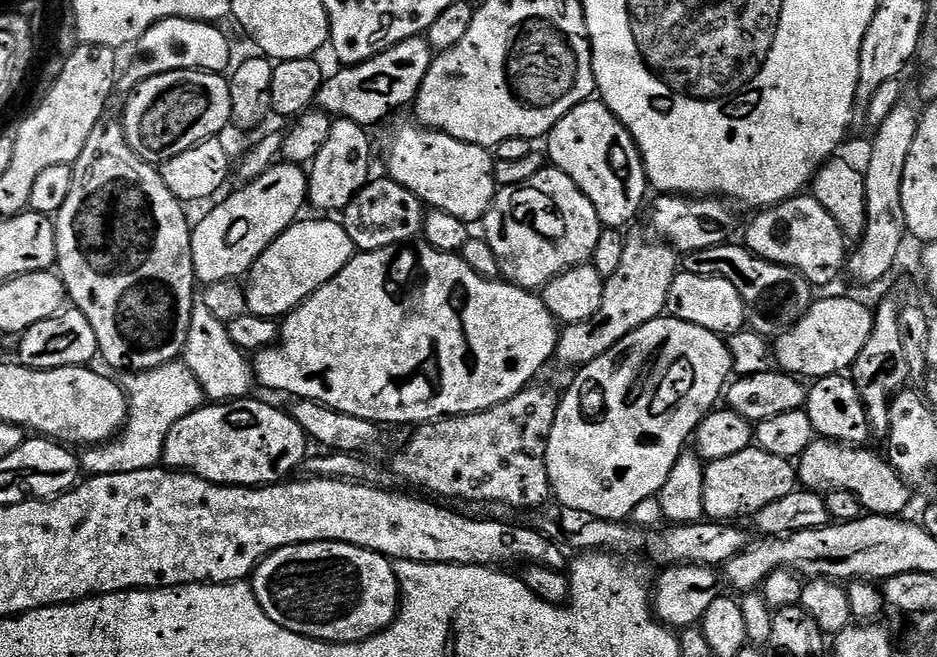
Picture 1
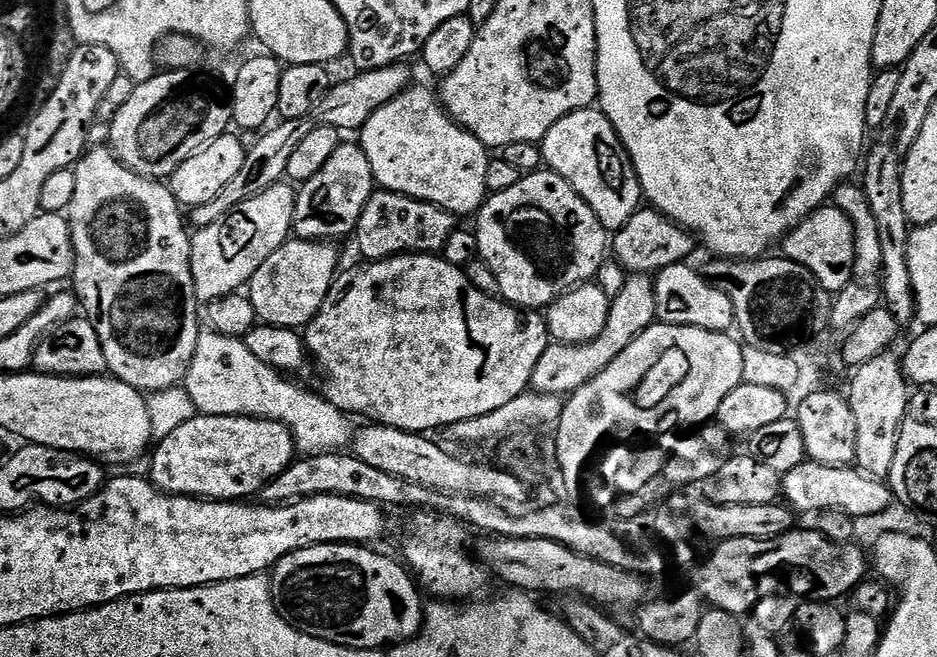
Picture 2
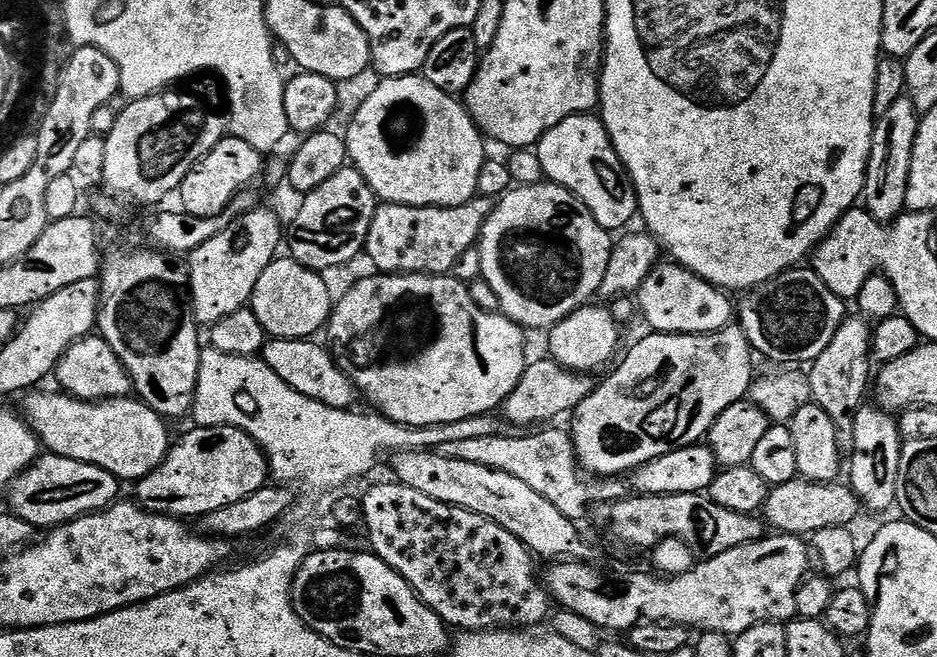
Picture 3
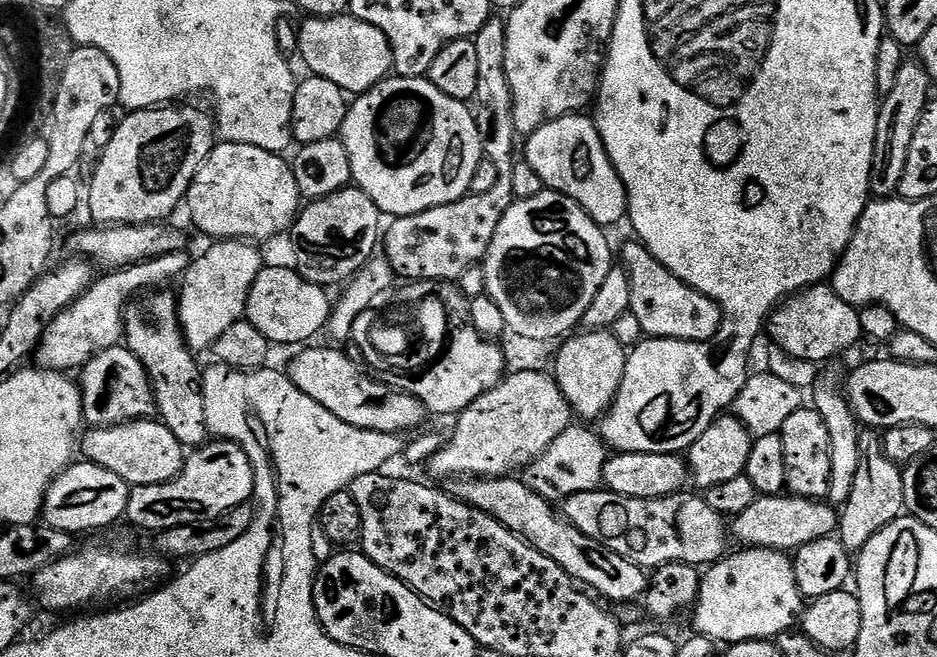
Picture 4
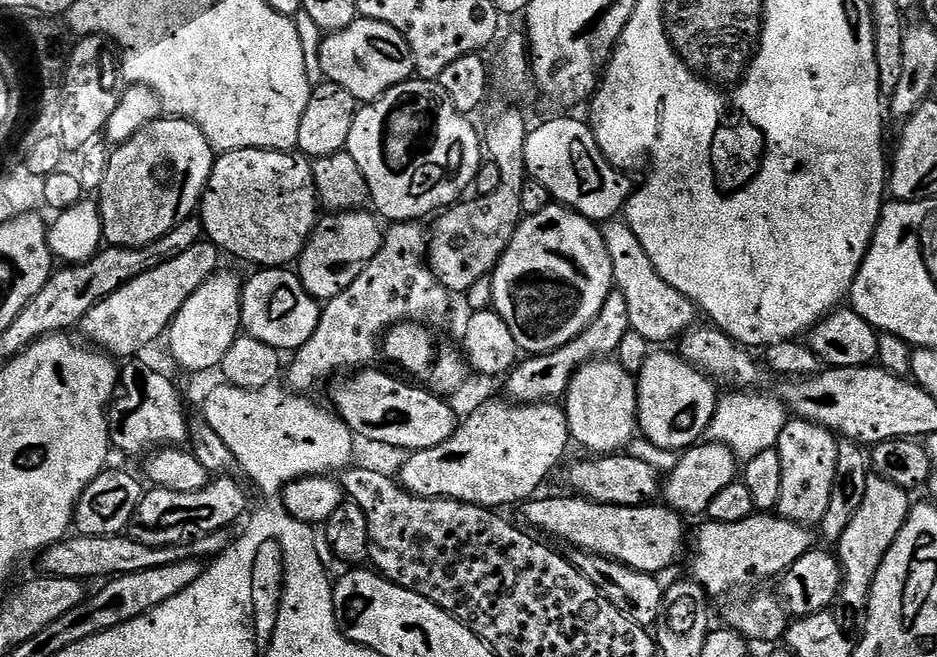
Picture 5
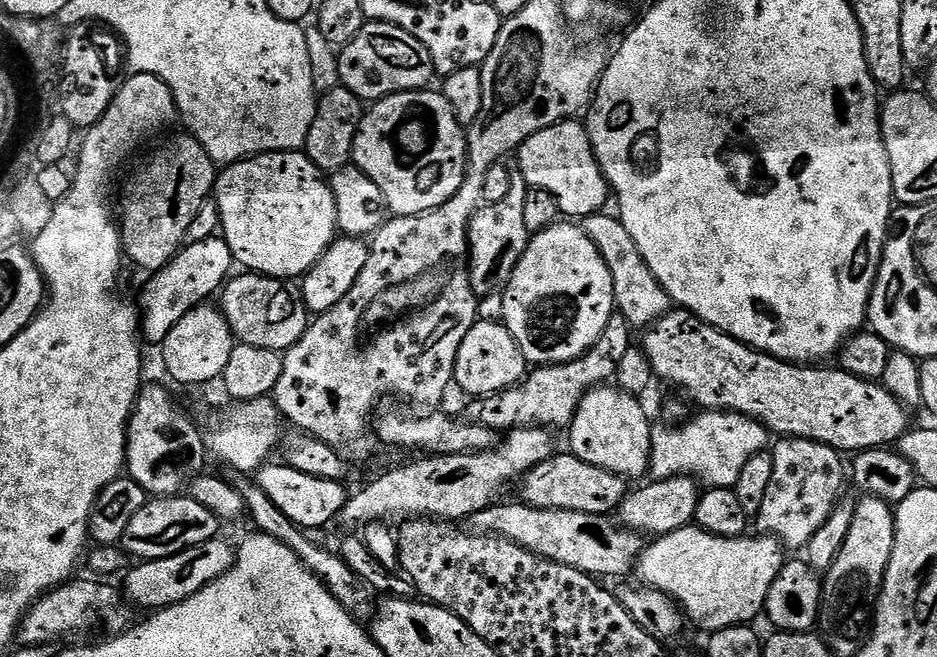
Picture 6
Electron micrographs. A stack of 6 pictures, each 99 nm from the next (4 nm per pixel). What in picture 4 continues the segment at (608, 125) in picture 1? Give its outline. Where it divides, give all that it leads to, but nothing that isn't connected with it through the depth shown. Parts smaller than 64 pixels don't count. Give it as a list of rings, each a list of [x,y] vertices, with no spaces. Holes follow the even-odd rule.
[[[584,114],[563,116],[557,120],[550,120],[539,130],[527,137],[525,146],[526,163],[538,170],[538,178],[542,178],[545,189],[561,192],[564,196],[574,198],[588,211],[590,218],[596,224],[609,226],[623,221],[628,214],[628,191],[624,189],[622,178],[614,170],[610,158],[604,149],[600,132],[596,128],[595,119],[584,117]]]

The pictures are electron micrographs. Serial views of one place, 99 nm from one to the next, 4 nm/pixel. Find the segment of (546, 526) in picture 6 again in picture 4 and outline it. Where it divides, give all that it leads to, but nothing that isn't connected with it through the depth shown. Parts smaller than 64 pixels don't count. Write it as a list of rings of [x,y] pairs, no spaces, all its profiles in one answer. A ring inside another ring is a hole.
[[[597,490],[574,494],[563,501],[562,515],[569,520],[578,531],[586,534],[586,538],[594,538],[594,542],[602,542],[614,554],[622,554],[639,568],[655,570],[667,564],[694,564],[697,566],[711,566],[718,560],[724,559],[729,551],[730,528],[726,517],[713,510],[703,495],[691,496],[688,490],[681,490],[675,496],[663,496],[647,500],[646,498],[626,498],[607,490]]]

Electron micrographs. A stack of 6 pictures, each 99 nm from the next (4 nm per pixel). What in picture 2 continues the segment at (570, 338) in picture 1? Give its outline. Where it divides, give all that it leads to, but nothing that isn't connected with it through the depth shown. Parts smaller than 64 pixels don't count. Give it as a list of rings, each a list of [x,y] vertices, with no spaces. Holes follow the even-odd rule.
[[[632,274],[627,277],[622,292],[611,299],[610,314],[606,322],[606,330],[589,344],[557,344],[549,343],[548,349],[538,358],[538,366],[534,366],[534,374],[530,385],[531,391],[541,394],[554,394],[567,397],[576,392],[586,382],[598,378],[626,346],[641,339],[651,324],[657,323],[656,318],[656,285],[653,277],[648,274]]]

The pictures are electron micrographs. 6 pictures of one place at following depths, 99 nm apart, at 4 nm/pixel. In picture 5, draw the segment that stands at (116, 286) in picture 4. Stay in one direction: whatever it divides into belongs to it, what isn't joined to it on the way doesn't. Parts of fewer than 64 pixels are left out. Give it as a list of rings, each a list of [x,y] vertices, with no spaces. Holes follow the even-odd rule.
[[[201,242],[190,246],[190,250],[182,250],[182,254],[162,262],[162,266],[154,266],[154,270],[146,270],[146,274],[138,274],[138,278],[126,282],[121,288],[114,290],[114,294],[102,298],[102,302],[98,302],[80,319],[78,328],[79,331],[84,331],[83,339],[99,346],[114,358],[139,357],[143,348],[150,347],[159,336],[161,339],[167,333],[169,324],[178,314],[178,310],[182,310],[186,298],[190,298],[190,294],[194,294],[194,290],[198,290],[198,286],[202,286],[202,282],[217,271],[219,264],[216,263],[220,259],[222,256],[215,244]]]

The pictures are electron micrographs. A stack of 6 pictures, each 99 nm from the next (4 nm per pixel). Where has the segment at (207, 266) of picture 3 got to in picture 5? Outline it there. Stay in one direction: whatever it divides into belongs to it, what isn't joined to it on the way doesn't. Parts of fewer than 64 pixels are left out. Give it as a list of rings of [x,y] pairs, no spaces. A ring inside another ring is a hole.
[[[217,270],[186,298],[182,310],[169,324],[166,333],[168,348],[172,356],[188,372],[208,372],[219,369],[222,358],[226,358],[226,350],[234,346],[237,336],[241,335],[240,294],[241,277],[232,272]]]

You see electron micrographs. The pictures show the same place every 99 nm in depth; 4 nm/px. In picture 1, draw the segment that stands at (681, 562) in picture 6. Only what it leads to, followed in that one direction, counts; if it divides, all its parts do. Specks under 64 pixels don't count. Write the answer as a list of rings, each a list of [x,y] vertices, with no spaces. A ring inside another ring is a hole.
[[[817,438],[806,446],[806,450],[798,457],[798,480],[805,489],[821,494],[827,494],[832,489],[850,490],[860,500],[865,513],[874,516],[895,516],[899,517],[904,514],[908,508],[908,503],[914,499],[914,493],[909,488],[907,481],[896,473],[893,464],[889,464],[883,455],[871,452],[871,447],[857,446],[855,444],[842,444],[839,440],[825,440]]]

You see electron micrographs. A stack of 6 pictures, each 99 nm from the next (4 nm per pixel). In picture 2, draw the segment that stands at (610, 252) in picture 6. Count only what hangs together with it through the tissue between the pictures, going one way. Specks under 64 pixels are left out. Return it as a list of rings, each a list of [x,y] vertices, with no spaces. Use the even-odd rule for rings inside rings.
[[[687,263],[666,266],[655,273],[656,318],[662,325],[673,324],[676,328],[701,328],[704,334],[724,334],[728,327],[736,324],[734,306],[728,295],[720,288],[715,288],[712,281],[699,271],[688,268]]]

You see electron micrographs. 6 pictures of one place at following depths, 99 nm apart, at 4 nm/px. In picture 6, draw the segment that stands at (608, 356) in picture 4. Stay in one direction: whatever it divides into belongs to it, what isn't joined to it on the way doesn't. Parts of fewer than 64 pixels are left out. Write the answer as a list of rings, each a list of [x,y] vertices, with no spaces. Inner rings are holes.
[[[601,386],[593,388],[582,398],[578,410],[574,414],[570,427],[567,429],[568,444],[571,455],[582,458],[590,466],[598,466],[602,470],[610,470],[616,476],[623,476],[629,481],[639,476],[649,475],[651,462],[651,428],[653,421],[648,420],[648,412],[640,405],[641,401],[628,392],[615,386]]]

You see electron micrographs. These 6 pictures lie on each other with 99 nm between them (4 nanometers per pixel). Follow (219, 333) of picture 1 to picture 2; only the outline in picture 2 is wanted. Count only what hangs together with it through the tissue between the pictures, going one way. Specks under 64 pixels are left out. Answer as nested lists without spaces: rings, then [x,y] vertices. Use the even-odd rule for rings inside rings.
[[[211,330],[201,331],[194,358],[188,367],[182,387],[190,394],[197,413],[202,416],[257,416],[263,420],[273,420],[285,424],[296,439],[296,451],[304,456],[336,454],[351,445],[354,435],[353,425],[348,425],[349,417],[324,399],[323,395],[307,392],[296,384],[291,384],[275,368],[260,362],[244,345],[243,339],[223,336]]]

